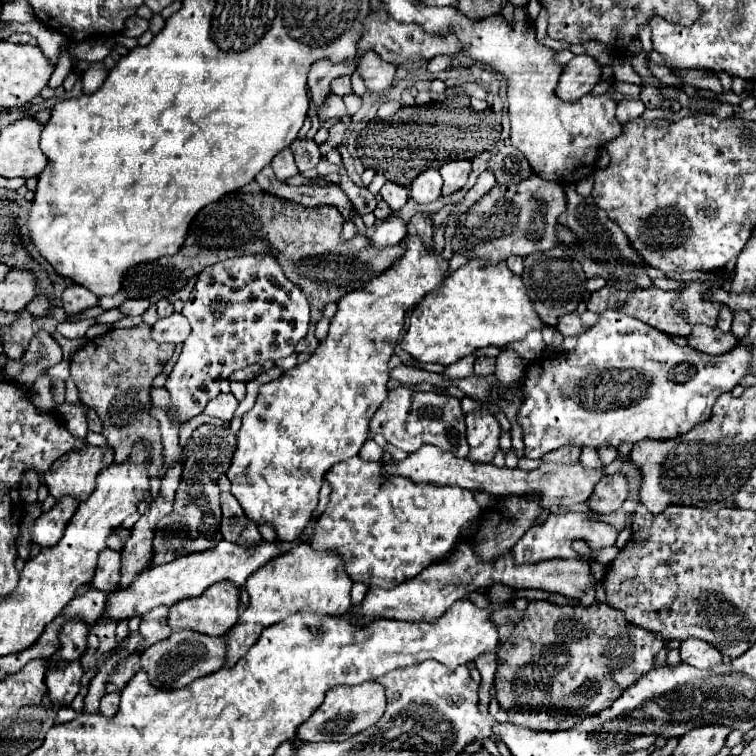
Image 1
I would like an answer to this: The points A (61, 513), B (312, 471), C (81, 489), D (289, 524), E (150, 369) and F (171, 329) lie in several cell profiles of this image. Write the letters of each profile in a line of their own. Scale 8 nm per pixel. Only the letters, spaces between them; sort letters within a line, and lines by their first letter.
A
B D
C
E
F

